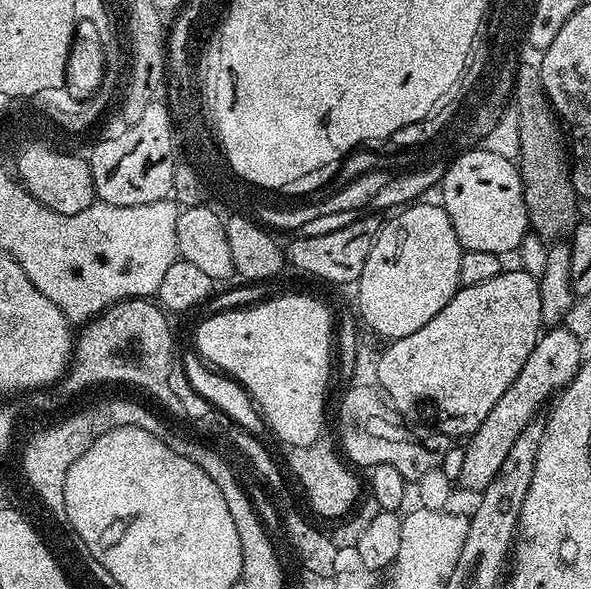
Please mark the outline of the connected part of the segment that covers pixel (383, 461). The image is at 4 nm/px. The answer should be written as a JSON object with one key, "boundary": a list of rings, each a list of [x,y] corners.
{"boundary":[[[375,386],[372,387],[352,387],[340,403],[342,437],[338,443],[343,454],[360,469],[394,465],[394,469],[398,469],[406,481],[419,481],[424,473],[439,468],[450,446],[449,436],[435,426],[411,427],[403,423],[388,408],[389,400]]]}

